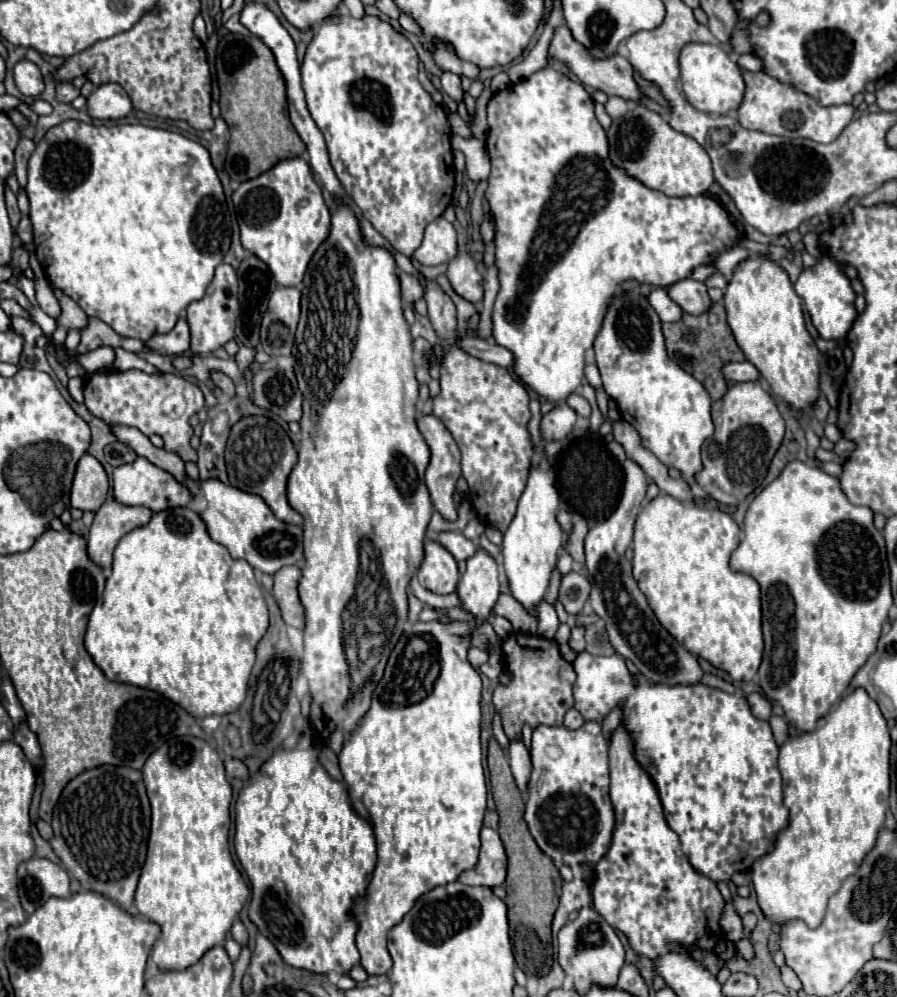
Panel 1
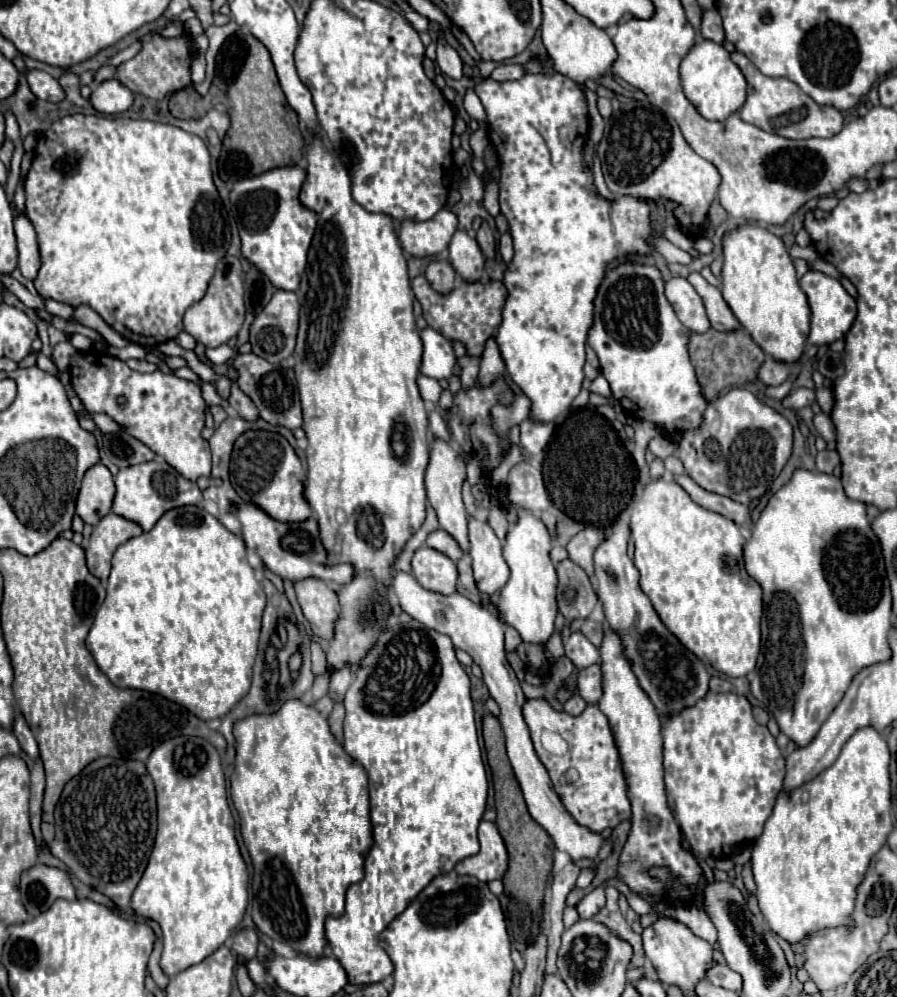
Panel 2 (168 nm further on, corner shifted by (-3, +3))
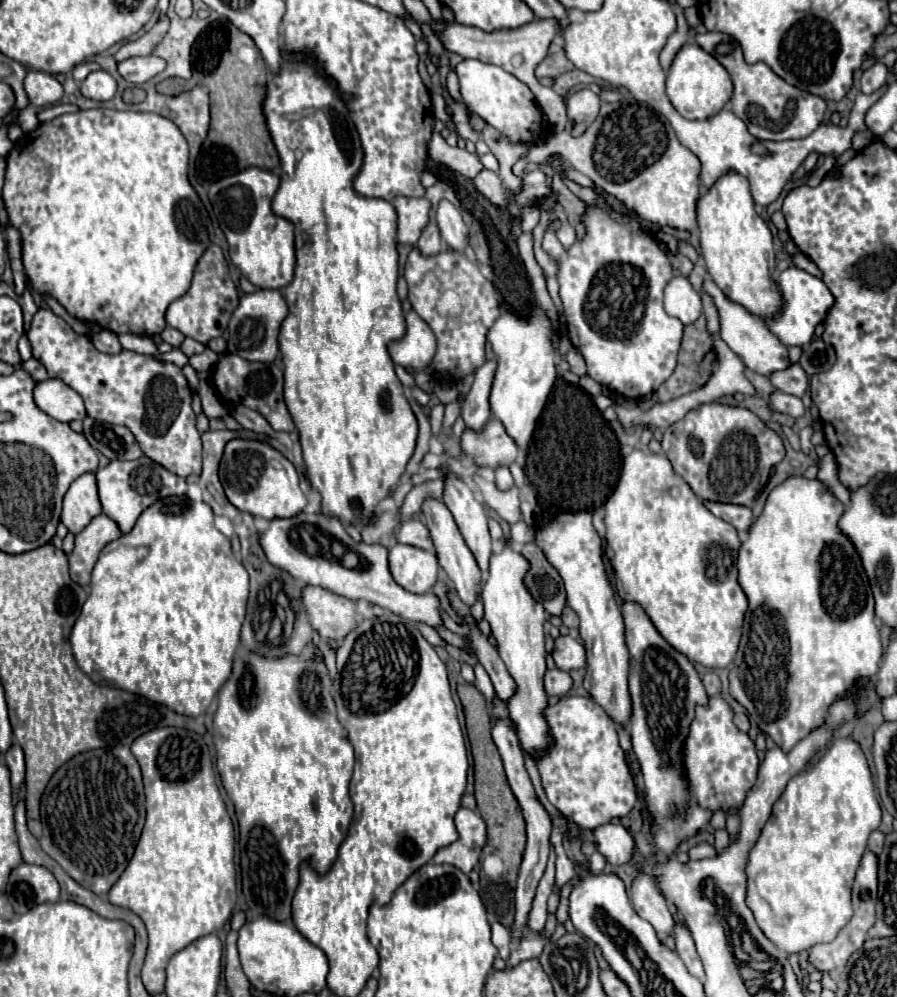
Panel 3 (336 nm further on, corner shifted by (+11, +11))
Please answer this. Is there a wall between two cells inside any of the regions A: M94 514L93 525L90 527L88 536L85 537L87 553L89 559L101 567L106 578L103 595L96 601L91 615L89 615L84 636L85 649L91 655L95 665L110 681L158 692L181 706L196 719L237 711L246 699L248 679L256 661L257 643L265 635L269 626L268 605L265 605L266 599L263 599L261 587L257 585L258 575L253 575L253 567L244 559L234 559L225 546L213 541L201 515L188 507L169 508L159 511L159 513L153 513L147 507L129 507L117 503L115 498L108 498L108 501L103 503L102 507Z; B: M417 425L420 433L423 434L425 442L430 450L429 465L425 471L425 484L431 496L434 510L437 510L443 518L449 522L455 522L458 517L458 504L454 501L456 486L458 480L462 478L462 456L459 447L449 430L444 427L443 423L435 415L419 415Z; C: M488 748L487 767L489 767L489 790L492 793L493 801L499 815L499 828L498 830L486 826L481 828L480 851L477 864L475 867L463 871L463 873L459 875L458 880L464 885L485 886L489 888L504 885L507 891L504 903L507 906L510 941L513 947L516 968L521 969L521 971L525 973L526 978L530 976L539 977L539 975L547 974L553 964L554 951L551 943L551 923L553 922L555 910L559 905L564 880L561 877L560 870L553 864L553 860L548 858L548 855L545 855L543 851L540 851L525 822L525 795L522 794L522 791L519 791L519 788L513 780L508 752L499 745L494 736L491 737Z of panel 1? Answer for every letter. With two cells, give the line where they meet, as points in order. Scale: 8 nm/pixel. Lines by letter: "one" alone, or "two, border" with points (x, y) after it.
A: two, border (154, 513), (145, 524), (127, 532), (114, 546), (111, 571), (107, 578)
B: one
C: two, border (498, 830), (498, 836), (504, 848), (507, 864), (504, 884)

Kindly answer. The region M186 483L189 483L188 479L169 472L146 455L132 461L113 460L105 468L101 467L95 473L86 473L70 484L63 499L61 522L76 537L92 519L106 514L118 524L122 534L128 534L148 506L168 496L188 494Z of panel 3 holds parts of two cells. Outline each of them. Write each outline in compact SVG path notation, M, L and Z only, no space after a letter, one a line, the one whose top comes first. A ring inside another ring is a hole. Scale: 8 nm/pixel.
M142 455L138 460L110 461L105 468L101 467L95 472L95 478L103 514L118 524L122 534L128 534L140 514L157 500L173 495L181 496L189 492L186 491L188 479L169 472L146 455Z
M86 473L74 480L63 499L61 522L74 537L82 532L92 519L103 514L98 497L95 473Z

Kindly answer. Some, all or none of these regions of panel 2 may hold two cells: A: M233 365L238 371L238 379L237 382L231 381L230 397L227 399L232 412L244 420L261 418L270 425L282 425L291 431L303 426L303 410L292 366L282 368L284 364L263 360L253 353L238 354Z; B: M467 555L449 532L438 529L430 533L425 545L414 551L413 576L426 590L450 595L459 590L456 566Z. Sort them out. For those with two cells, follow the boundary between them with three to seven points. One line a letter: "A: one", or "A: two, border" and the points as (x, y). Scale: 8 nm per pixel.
A: two, border (237, 382), (258, 411), (260, 417)
B: two, border (425, 545), (445, 553), (456, 563)

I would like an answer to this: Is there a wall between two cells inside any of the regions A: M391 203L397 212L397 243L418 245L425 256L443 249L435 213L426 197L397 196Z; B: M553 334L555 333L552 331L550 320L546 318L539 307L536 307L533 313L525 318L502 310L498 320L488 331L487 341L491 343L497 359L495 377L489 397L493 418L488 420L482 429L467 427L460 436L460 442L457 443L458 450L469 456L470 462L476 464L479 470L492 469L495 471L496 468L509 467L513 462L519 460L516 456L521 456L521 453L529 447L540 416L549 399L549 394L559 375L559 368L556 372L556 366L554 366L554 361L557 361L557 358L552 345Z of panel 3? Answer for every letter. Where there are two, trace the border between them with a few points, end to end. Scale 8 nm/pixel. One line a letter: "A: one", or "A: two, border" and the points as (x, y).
A: two, border (432, 212), (421, 230), (416, 242), (417, 244)
B: two, border (493, 418), (500, 422), (503, 430), (520, 453)

